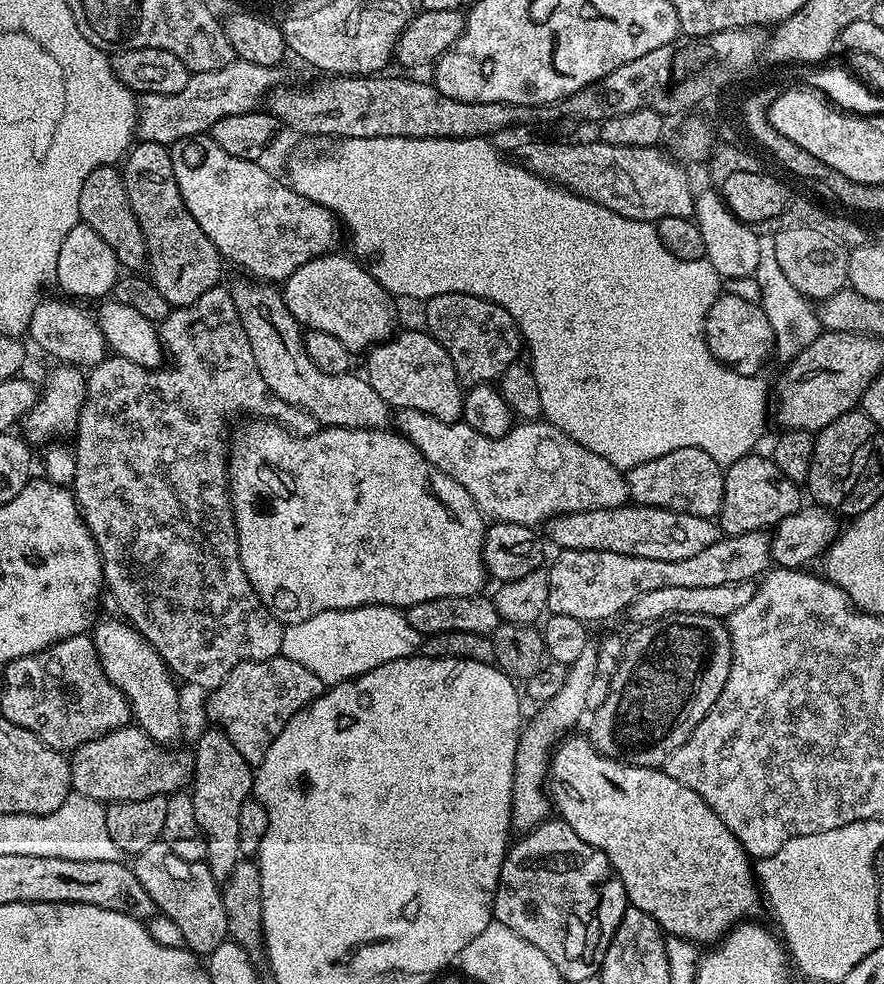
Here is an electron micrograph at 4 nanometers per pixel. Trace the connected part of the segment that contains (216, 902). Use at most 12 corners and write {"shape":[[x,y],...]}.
{"shape":[[157,842],[134,858],[138,882],[206,958],[228,939],[207,863]]}

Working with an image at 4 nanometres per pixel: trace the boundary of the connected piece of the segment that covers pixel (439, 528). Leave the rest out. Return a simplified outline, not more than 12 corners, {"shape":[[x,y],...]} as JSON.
{"shape":[[405,436],[231,437],[287,626],[483,589],[486,517]]}

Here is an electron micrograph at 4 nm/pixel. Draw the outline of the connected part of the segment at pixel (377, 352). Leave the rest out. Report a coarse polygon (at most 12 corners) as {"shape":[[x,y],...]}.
{"shape":[[397,331],[363,369],[389,409],[455,424],[464,392],[427,331]]}

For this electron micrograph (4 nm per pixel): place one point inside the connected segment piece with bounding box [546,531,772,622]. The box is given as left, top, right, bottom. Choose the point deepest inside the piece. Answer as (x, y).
(589, 585)

